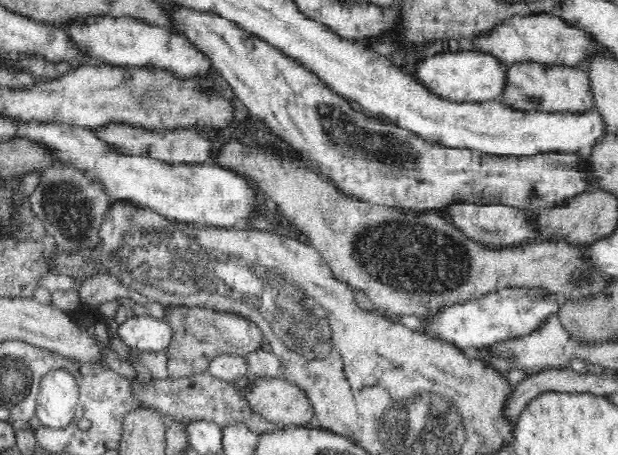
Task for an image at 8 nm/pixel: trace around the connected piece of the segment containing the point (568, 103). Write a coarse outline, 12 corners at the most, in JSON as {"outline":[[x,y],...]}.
{"outline":[[506,65],[499,100],[515,111],[594,109],[585,70]]}

